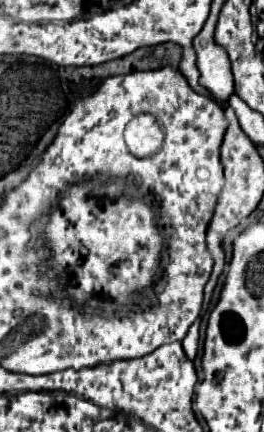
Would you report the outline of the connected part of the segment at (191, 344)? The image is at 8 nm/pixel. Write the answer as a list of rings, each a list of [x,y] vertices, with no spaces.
[[[199,321],[191,325],[189,333],[181,341],[183,343],[183,349],[185,349],[185,353],[187,353],[189,359],[195,359],[195,355],[197,355],[197,341],[199,341]]]

